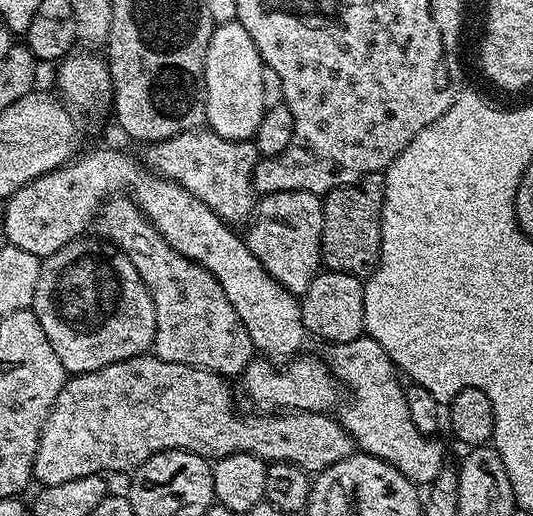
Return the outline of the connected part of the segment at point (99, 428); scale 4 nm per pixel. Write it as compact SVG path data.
M154 353L138 354L136 358L109 364L97 372L68 377L61 388L41 440L37 444L37 456L33 464L33 478L40 487L65 484L81 476L103 474L107 470L134 472L145 460L166 450L192 450L202 458L218 460L230 454L252 454L264 462L291 462L312 475L345 460L356 449L342 421L330 413L283 412L278 416L246 418L235 411L235 398L226 377L202 370L196 366L173 364L155 357Z

